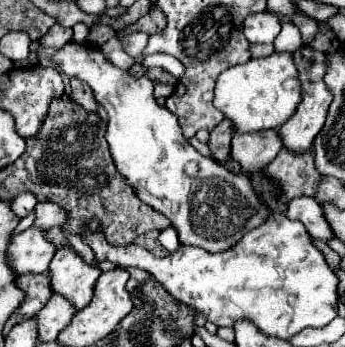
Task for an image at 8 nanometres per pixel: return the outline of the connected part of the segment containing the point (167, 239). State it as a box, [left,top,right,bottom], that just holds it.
[158,226,180,252]

